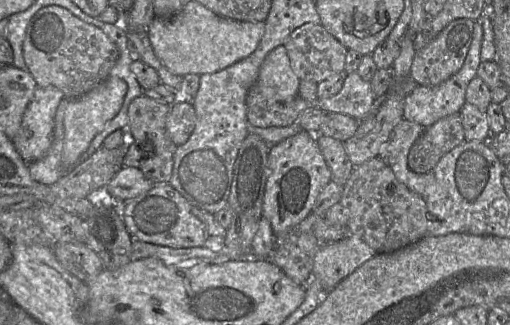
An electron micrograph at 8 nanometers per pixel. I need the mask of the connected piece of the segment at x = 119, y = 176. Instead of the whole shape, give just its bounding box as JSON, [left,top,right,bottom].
[106,167,153,204]

